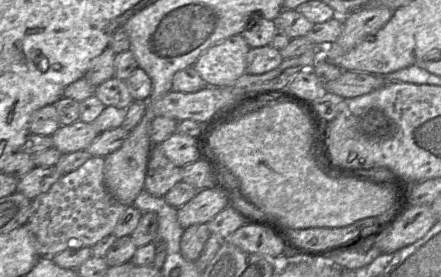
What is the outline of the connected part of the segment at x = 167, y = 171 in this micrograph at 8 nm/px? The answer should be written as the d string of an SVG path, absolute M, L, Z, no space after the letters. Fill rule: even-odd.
M153 145L145 177L144 189L155 197L164 197L182 181L182 168L172 163L158 145Z

